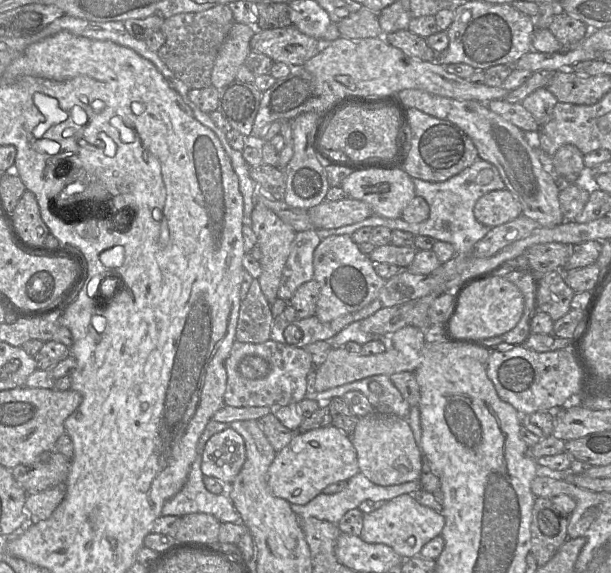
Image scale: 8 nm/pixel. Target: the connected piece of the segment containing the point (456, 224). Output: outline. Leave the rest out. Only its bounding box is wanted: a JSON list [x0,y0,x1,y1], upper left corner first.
[315,158,506,255]

